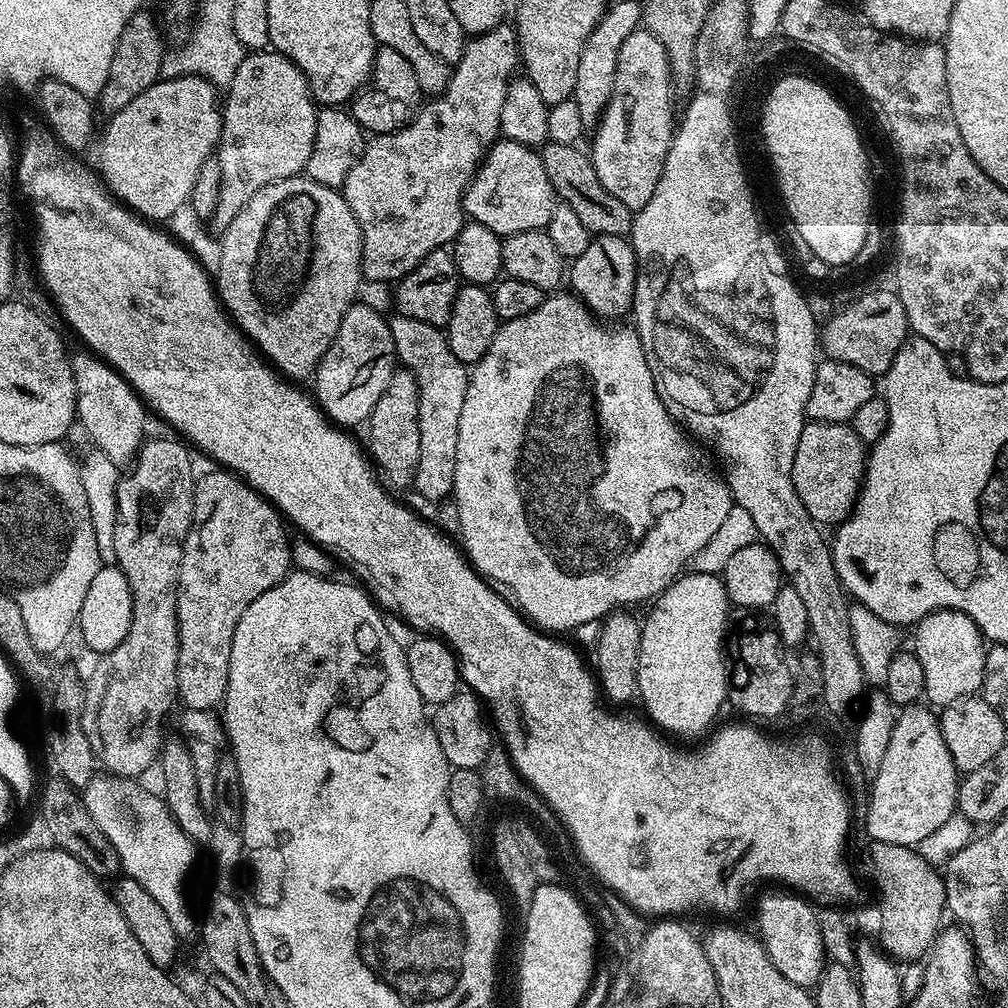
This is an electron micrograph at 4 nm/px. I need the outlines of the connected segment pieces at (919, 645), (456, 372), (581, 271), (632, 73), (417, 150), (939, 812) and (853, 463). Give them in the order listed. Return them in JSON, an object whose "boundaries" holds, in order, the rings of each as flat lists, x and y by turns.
{"boundaries":[[[939,608,922,618,914,632,914,651,918,662,922,662,924,696,929,705,947,706,979,693,982,670,986,666,986,641,980,627,969,616,956,608]],[[399,314,387,317,390,334,394,338,394,350,399,363,412,373,420,387,418,398,418,470,414,481,414,492,425,496,428,500,447,501,452,495,454,486,454,462,458,458,458,418,462,418,462,402,466,402,466,386,470,375,469,369,454,354,448,345,448,337,443,331,430,322,418,322,418,318,410,318]],[[596,236,586,246,581,256,575,257,570,264,571,291,597,317,625,316,632,311,634,286,636,285,636,255,631,243,623,236]],[[641,26,622,42,618,50,618,66,614,74,614,90,610,94,610,102,606,106,600,123,594,129,596,137,592,140,590,155,594,170,598,170,598,178,618,202,622,202,627,208,639,210,650,202,654,190,658,186,658,178,664,169,666,154,672,145,674,135,674,116,672,120,672,88,674,81,672,78,672,67,668,61,666,50,654,34,650,34,648,29]],[[502,22,481,36,471,37,465,43,461,60,452,68,446,90,439,96,431,97,428,105,425,103,411,121,397,132,373,135,365,143,364,155,352,167,350,174,346,174,342,185,344,201,358,218,362,230,364,253,360,271,365,281,399,282,435,248,451,245,455,241,466,223,464,192,489,148,501,135,502,102,506,102,506,90,517,75,519,64,520,49,516,47,516,30,511,23]],[[908,706,904,712,895,717,893,733,886,756,882,759,877,777,870,781,872,796,867,797,869,804,869,820,866,834,869,841,886,842,919,846,922,838,930,838,946,818,954,815,958,808,960,780,954,766,954,758,950,758,950,750,946,750,946,738,942,738,940,717,931,707]],[[817,420,805,423,794,454,794,486,810,518,821,526,839,526,851,513,866,467,866,445,858,438,851,423,823,424]]]}

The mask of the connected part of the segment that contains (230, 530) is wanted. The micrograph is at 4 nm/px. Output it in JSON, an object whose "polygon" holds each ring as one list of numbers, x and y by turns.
{"polygon":[[228,470,202,475,196,482,192,525,184,540,180,563,180,586,176,589,178,610,178,678,177,693,216,692,222,694,230,674,230,646,234,646,234,630,246,606,261,594,278,586,293,567,290,536,284,533,281,513,255,488,245,484]]}

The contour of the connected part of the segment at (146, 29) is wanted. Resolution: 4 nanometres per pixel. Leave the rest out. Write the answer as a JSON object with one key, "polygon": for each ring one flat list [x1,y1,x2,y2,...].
{"polygon":[[141,10,136,12,123,28,111,62,110,74,98,97,98,108,103,115,116,114,161,77,164,44,155,21,157,22,157,19,149,11]]}

